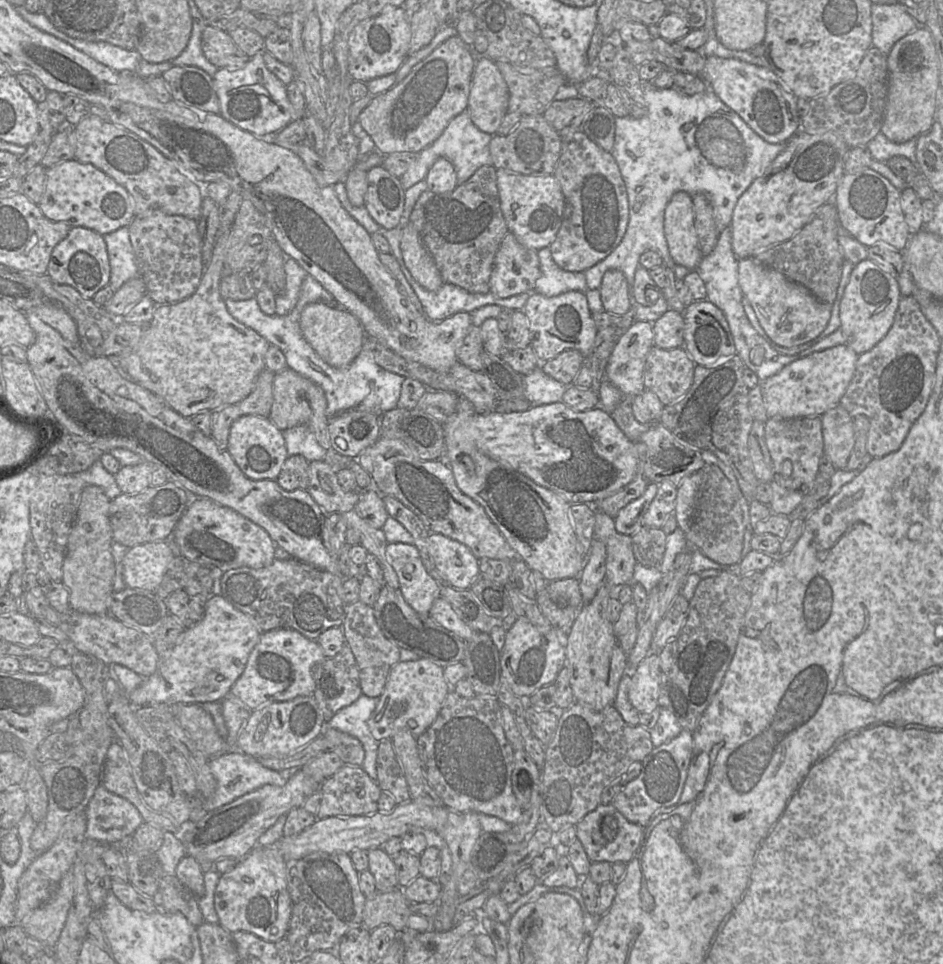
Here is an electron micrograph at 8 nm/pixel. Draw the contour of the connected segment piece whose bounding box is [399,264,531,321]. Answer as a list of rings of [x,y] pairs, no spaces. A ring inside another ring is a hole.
[[[399,265],[421,301],[425,315],[432,321],[442,321],[457,312],[471,314],[486,305],[498,305],[504,311],[522,310],[531,294],[531,292],[524,292],[508,298],[499,298],[491,292],[470,293],[449,283],[444,283],[438,290],[430,291],[417,282],[408,272],[406,265]]]

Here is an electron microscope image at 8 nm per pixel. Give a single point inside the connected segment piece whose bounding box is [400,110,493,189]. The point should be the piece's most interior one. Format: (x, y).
(465, 145)

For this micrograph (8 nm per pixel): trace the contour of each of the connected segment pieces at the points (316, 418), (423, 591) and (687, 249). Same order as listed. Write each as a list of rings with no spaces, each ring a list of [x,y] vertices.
[[[287,367],[275,373],[273,403],[268,419],[281,431],[295,426],[308,426],[315,434],[320,446],[326,450],[331,448],[328,436],[330,418],[327,415],[327,400],[323,390],[309,379]]]
[[[388,543],[386,557],[395,570],[403,598],[413,610],[428,615],[433,602],[440,596],[440,586],[427,572],[414,545]]]
[[[685,191],[673,194],[664,210],[664,235],[673,261],[695,270],[703,256],[694,225],[691,195]]]

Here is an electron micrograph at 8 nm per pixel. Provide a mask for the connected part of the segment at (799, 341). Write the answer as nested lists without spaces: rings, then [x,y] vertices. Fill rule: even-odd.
[[[753,258],[738,260],[738,282],[759,324],[778,346],[789,348],[804,344],[813,345],[812,341],[824,331],[831,318],[833,304],[817,300],[805,287]]]

